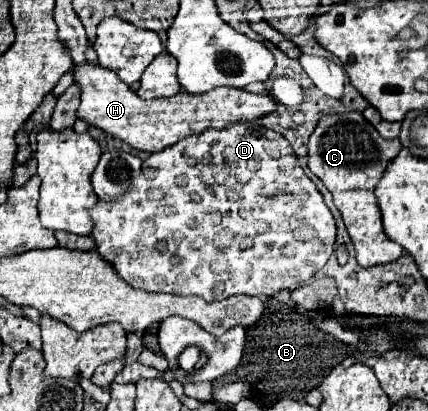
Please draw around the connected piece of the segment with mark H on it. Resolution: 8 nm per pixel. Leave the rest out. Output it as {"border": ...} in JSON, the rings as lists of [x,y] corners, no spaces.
{"border":[[[83,62],[79,66],[73,66],[71,72],[73,84],[81,88],[81,104],[77,110],[77,118],[127,142],[131,148],[149,154],[173,146],[189,134],[201,134],[207,128],[223,128],[229,122],[251,122],[275,110],[275,100],[271,96],[231,86],[221,86],[205,94],[179,92],[171,98],[141,100],[137,92],[133,92],[125,82],[121,82],[121,78],[109,68]]]}

